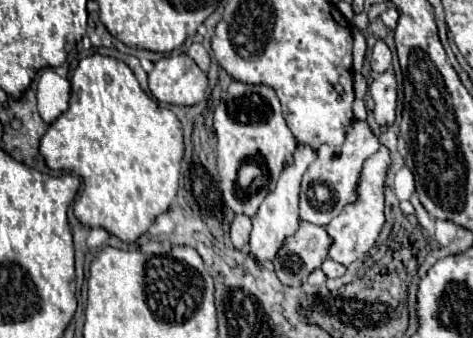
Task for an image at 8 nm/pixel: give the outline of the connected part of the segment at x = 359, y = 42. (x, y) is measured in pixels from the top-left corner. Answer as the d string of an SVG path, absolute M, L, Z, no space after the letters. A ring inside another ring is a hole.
M353 29L353 37L355 37L355 45L353 45L353 71L361 71L363 67L363 59L365 59L365 51L367 51L367 41L363 31Z

